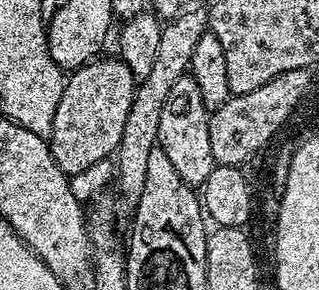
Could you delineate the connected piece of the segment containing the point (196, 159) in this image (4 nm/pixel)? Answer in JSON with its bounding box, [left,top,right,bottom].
[156,74,218,186]

